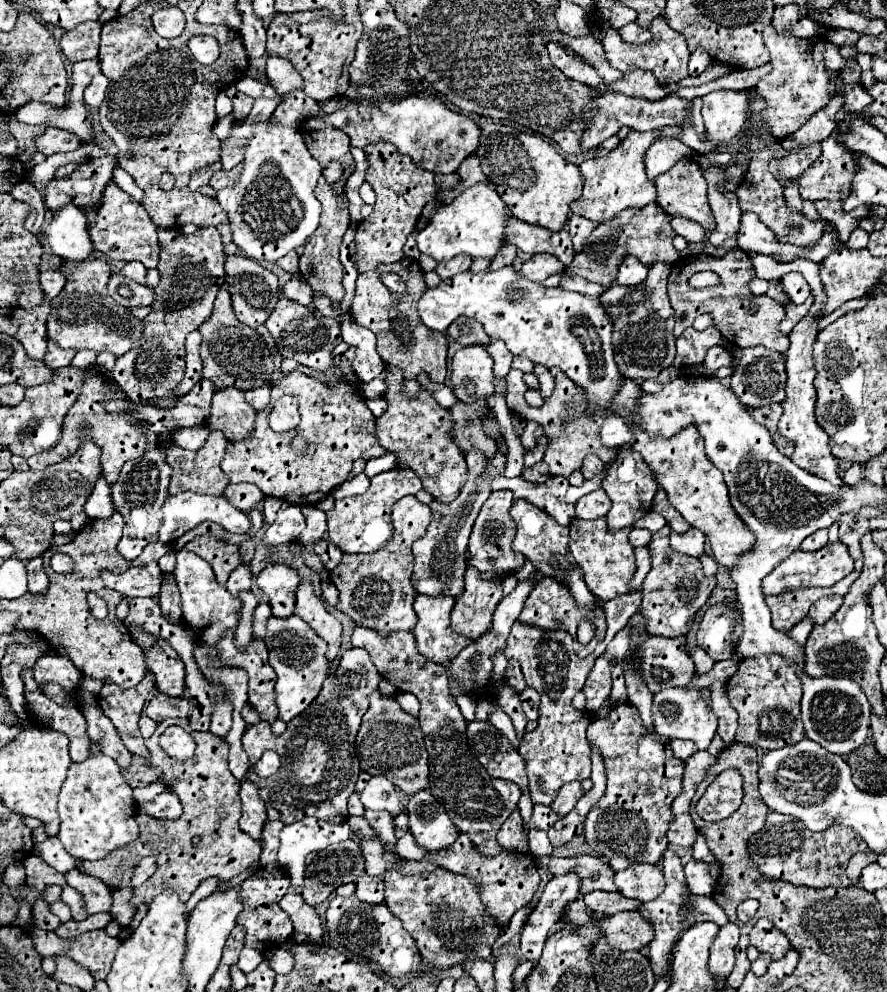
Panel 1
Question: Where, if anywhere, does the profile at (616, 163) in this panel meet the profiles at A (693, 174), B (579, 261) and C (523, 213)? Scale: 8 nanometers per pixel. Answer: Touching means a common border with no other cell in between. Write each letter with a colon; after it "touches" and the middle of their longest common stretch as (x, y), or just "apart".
A: touches (656, 191)
B: touches (624, 209)
C: touches (581, 188)

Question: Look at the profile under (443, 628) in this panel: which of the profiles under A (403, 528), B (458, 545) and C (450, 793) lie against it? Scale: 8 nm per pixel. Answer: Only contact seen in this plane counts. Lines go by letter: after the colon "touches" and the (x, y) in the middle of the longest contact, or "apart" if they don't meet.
A: touches (415, 611)
B: touches (436, 595)
C: touches (423, 654)

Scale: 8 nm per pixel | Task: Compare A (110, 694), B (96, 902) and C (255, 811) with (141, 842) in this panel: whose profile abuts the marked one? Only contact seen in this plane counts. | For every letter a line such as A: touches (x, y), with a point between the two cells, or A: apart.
A: touches (141, 757)
B: touches (89, 874)
C: touches (240, 815)

